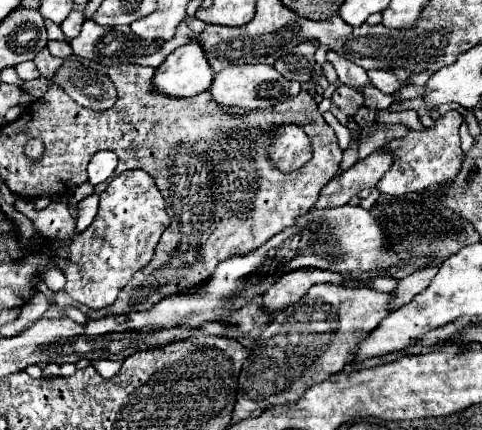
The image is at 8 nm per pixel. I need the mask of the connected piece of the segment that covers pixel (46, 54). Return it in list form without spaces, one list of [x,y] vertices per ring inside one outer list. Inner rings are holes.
[[[44,47],[44,49],[36,55],[36,67],[38,67],[38,71],[42,73],[42,75],[46,75],[46,77],[52,77],[64,61],[65,59],[52,57],[50,51],[48,51],[48,47]]]

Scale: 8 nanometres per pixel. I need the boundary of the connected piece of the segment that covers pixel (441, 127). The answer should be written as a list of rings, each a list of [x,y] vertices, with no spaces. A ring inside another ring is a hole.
[[[448,111],[430,129],[410,131],[406,137],[388,143],[388,149],[394,149],[396,159],[394,165],[378,183],[382,193],[402,195],[410,191],[424,191],[438,183],[454,179],[458,169],[462,167],[462,149],[460,149],[460,135],[458,135],[460,123],[462,123],[462,115],[458,111]]]

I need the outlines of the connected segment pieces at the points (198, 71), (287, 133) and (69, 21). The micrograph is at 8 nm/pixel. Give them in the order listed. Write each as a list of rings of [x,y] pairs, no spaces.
[[[198,41],[178,47],[156,69],[154,89],[172,97],[192,97],[210,89],[214,71]]]
[[[278,125],[278,131],[268,145],[268,159],[280,171],[300,169],[310,159],[310,139],[298,125]]]
[[[72,11],[62,23],[60,23],[60,27],[62,27],[62,31],[64,31],[64,35],[66,37],[76,37],[78,33],[80,33],[80,29],[82,29],[82,23],[84,23],[84,19],[82,19],[82,13],[80,11]]]

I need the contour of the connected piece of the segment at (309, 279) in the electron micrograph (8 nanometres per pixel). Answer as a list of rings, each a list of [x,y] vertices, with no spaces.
[[[296,269],[294,273],[286,273],[286,277],[280,277],[262,295],[262,305],[268,311],[286,309],[288,305],[294,305],[300,297],[304,297],[312,285],[324,283],[324,281],[342,285],[344,275],[342,273],[326,273],[322,269]]]

